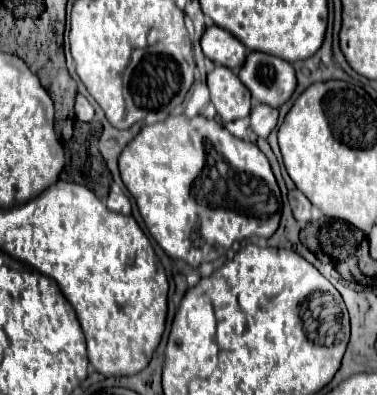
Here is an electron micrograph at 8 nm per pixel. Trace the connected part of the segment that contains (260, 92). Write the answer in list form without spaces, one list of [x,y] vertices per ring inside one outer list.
[[[257,51],[247,55],[247,61],[239,71],[239,79],[257,103],[271,107],[281,107],[287,103],[297,87],[295,71],[287,61]]]

